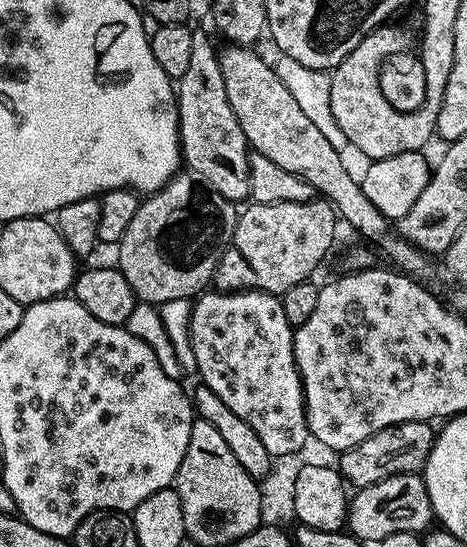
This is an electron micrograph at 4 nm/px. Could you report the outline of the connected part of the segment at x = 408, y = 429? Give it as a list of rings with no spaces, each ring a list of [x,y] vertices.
[[[410,420],[402,424],[394,424],[390,428],[382,428],[382,432],[374,432],[374,436],[366,436],[362,444],[354,444],[354,448],[339,451],[340,475],[344,477],[349,487],[359,488],[378,484],[378,480],[386,480],[390,476],[420,474],[430,456],[430,448],[434,448],[436,436],[437,431],[433,423],[422,420]]]

